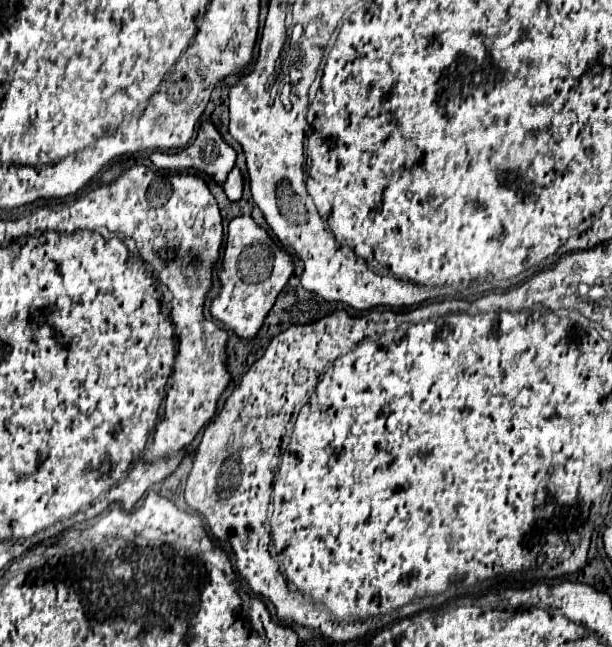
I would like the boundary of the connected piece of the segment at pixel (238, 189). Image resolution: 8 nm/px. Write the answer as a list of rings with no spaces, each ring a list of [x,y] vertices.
[[[236,166],[228,172],[228,178],[226,178],[226,182],[222,184],[222,188],[224,188],[228,200],[232,200],[232,202],[238,202],[238,200],[242,198],[244,180],[242,180],[242,174],[240,174],[240,170],[238,170]]]

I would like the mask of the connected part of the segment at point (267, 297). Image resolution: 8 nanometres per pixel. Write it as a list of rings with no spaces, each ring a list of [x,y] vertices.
[[[238,216],[228,224],[226,246],[222,254],[222,268],[218,272],[220,292],[216,300],[210,302],[210,314],[214,320],[222,322],[224,328],[230,328],[240,340],[252,340],[258,336],[264,318],[274,306],[278,294],[288,284],[294,274],[292,256],[278,248],[272,236],[260,228],[250,216]]]

